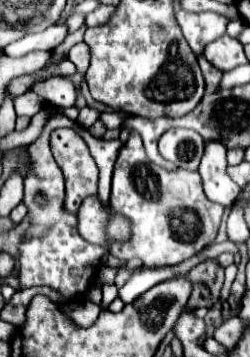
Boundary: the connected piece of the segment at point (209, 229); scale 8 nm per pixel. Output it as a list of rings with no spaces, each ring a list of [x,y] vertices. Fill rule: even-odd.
[[[131,132],[129,140],[121,146],[115,162],[109,204],[105,206],[99,196],[85,198],[79,206],[79,234],[91,244],[107,246],[109,254],[113,254],[115,258],[139,258],[143,266],[163,268],[181,264],[183,260],[203,250],[209,242],[213,242],[221,218],[223,206],[211,202],[205,196],[203,182],[197,172],[189,172],[183,168],[169,172],[153,164],[145,154],[141,136],[137,132]],[[179,212],[181,216],[173,218]],[[115,214],[125,216],[131,224],[131,238],[127,242],[107,242],[105,230],[109,224],[109,216]]]

